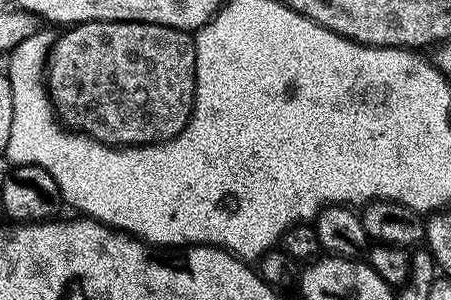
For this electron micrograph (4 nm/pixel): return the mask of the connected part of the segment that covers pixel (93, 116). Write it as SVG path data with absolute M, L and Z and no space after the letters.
M94 21L93 23L78 23L69 26L56 36L56 43L53 45L48 54L46 66L46 86L48 88L48 97L52 101L52 106L56 108L56 114L61 123L69 128L75 129L81 135L89 135L92 139L98 140L99 143L106 143L110 147L146 147L153 143L165 143L167 139L173 139L178 133L182 133L182 129L192 117L192 109L196 105L196 40L187 31L179 31L178 29L170 29L166 25L150 25L149 23L127 23L126 21Z

